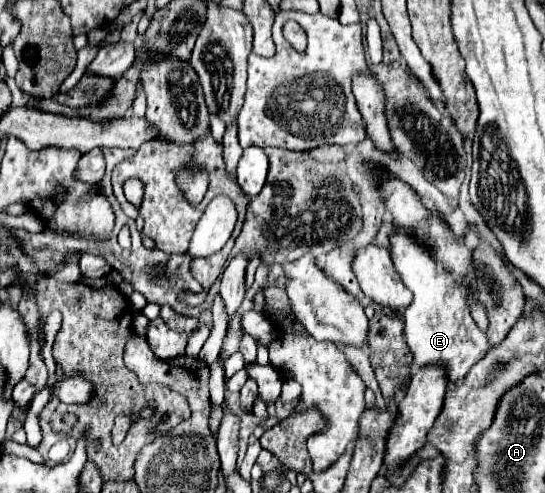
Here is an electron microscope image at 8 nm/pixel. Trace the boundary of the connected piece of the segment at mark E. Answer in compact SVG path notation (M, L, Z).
M402 228L392 236L390 242L390 252L402 276L402 282L414 296L412 304L404 310L404 336L414 356L414 366L444 366L448 370L448 380L452 384L458 384L468 374L468 370L480 358L484 358L486 350L490 348L488 338L472 320L462 290L454 286L450 274L446 274L442 266L434 262L426 248L418 246Z

